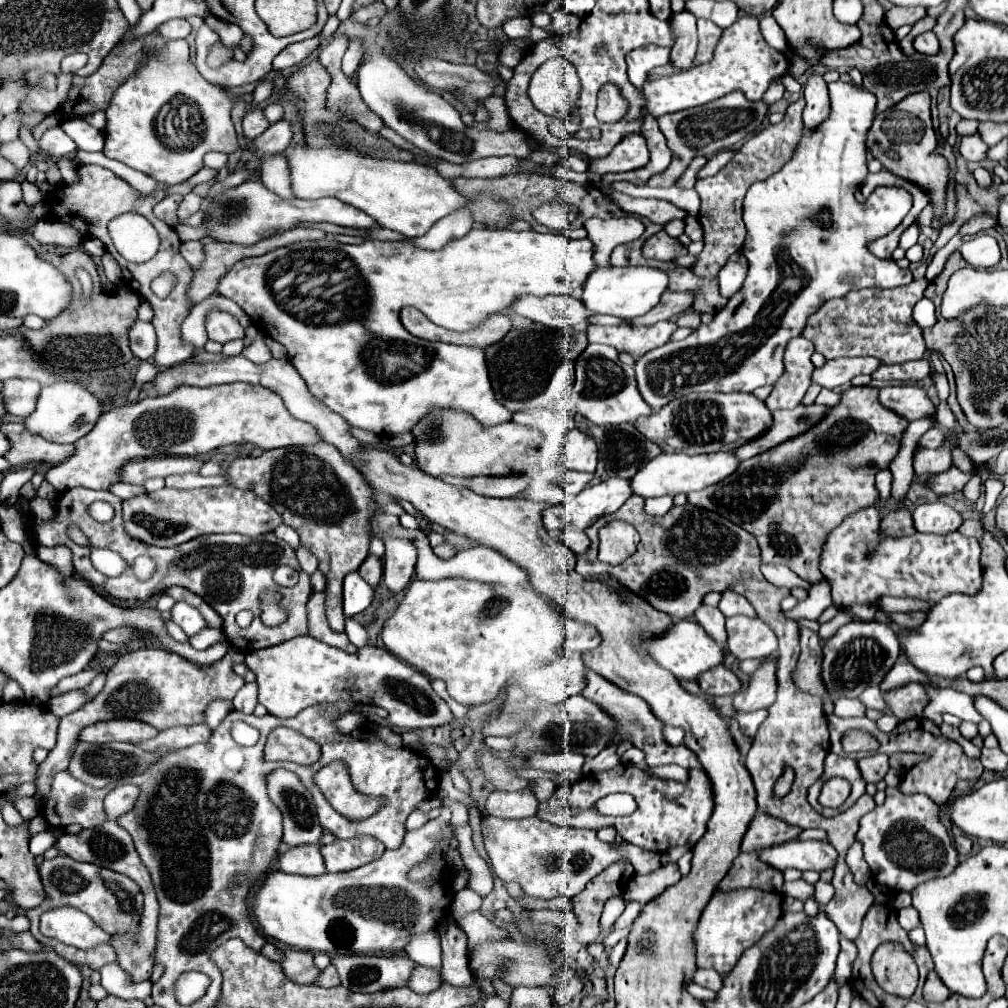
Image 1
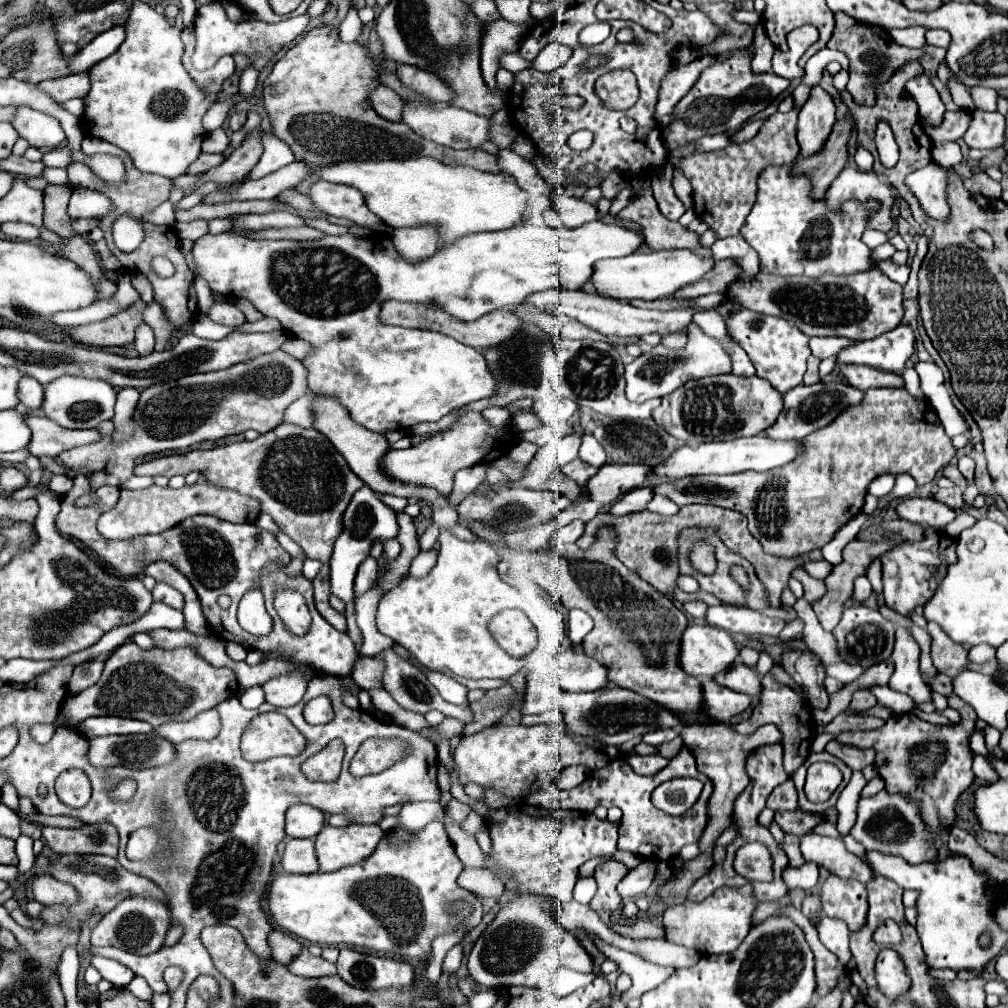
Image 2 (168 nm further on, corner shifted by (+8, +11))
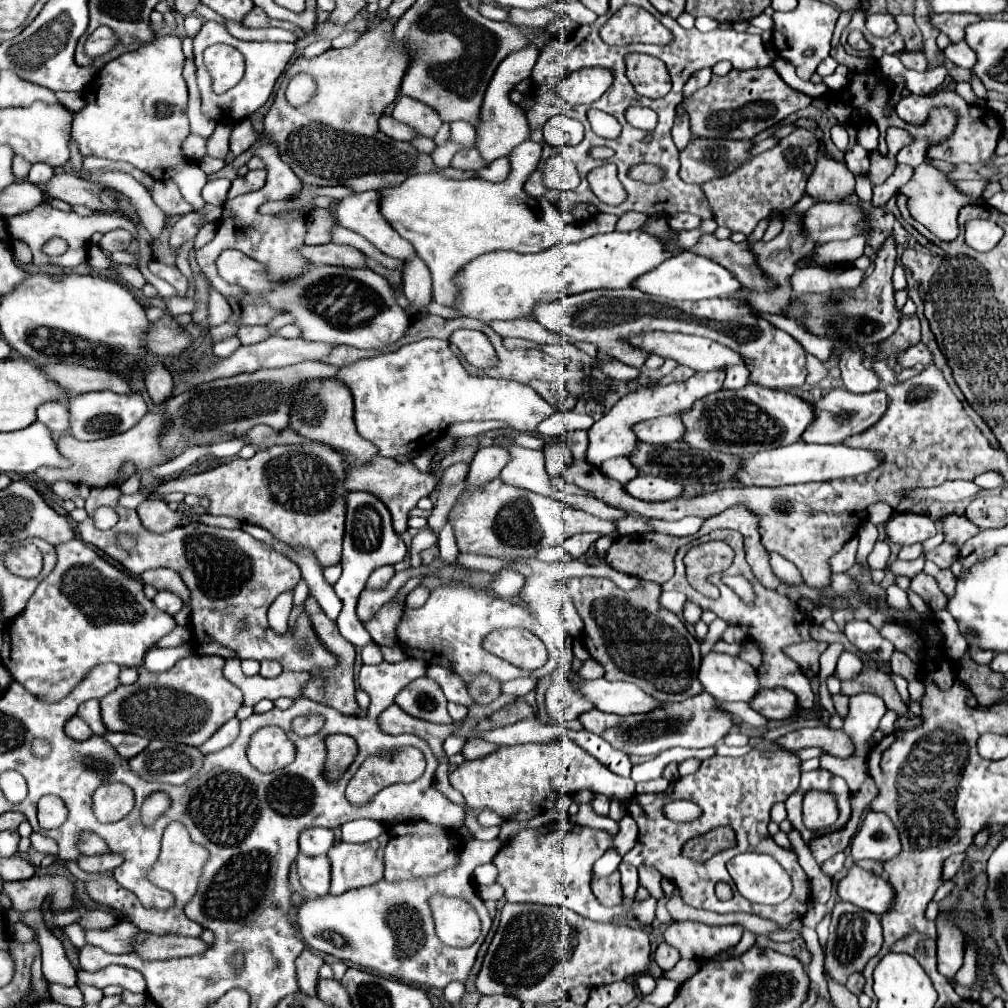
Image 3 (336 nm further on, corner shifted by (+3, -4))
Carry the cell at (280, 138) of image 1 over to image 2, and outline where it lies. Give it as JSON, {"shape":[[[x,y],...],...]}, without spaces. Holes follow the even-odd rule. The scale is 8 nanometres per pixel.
{"shape":[[[252,136],[248,140],[242,142],[240,148],[236,148],[222,166],[218,168],[212,168],[204,180],[212,180],[216,184],[222,184],[222,186],[228,186],[228,184],[234,184],[238,180],[244,180],[244,176],[258,164],[262,156],[262,144],[260,144],[260,138]]]}

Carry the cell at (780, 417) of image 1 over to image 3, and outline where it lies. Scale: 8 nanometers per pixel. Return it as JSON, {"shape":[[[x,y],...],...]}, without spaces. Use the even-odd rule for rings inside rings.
{"shape":[[[831,389],[819,401],[813,403],[813,421],[807,425],[799,441],[803,443],[843,443],[845,437],[869,429],[887,409],[885,391],[873,391],[869,395],[853,395],[845,389]]]}

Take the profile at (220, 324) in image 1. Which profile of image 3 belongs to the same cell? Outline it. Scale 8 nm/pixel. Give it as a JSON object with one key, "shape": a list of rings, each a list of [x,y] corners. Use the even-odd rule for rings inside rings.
{"shape":[[[241,327],[237,331],[237,337],[241,341],[241,345],[251,345],[251,343],[259,343],[263,339],[269,337],[267,327]]]}

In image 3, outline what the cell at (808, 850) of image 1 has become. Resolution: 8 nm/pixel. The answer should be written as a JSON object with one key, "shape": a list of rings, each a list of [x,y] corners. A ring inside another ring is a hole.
{"shape":[[[851,867],[849,873],[837,883],[837,893],[843,901],[849,901],[861,909],[867,909],[881,917],[891,909],[893,889],[885,877],[869,875],[861,867]]]}

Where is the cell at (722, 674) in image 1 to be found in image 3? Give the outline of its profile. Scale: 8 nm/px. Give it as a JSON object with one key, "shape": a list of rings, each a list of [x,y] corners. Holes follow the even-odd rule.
{"shape":[[[761,689],[749,701],[749,707],[767,719],[785,719],[797,711],[797,699],[787,689]]]}

